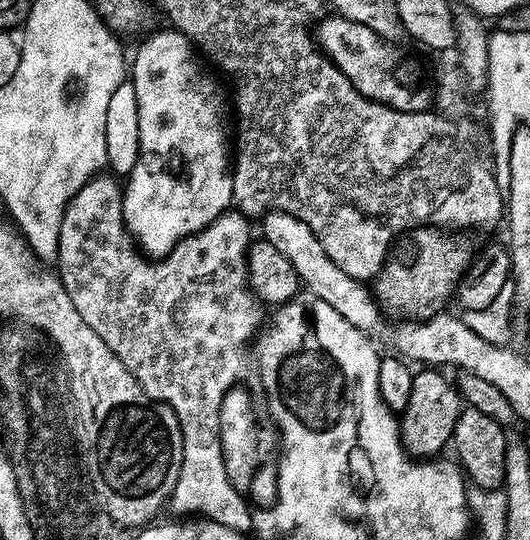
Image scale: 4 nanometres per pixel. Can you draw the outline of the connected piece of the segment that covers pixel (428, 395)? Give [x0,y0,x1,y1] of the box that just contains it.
[399,367,463,459]

